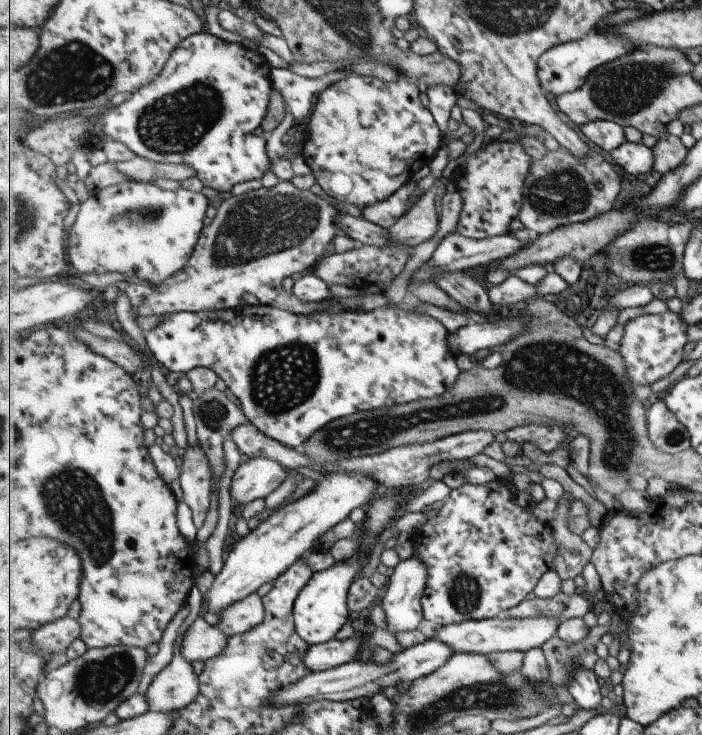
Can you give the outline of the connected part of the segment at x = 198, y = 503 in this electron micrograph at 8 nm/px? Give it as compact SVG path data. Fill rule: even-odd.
M198 439L195 446L188 446L185 450L179 480L183 499L193 511L197 528L205 524L207 510L211 506L211 494L213 494L211 479L213 479L211 462L201 446L201 440Z

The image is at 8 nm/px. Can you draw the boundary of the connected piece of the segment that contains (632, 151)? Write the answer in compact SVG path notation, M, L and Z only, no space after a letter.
M627 141L623 146L610 153L610 156L617 165L634 176L647 174L647 172L654 170L654 150L642 143Z

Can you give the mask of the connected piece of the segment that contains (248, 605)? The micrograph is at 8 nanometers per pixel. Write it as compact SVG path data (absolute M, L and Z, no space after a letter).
M253 593L219 612L216 627L231 638L258 627L265 620L265 616L263 597Z

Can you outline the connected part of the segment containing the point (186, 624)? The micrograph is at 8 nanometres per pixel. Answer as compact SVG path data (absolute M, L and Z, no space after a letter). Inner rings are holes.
M193 586L189 596L187 596L187 605L189 606L189 612L187 616L182 620L176 631L176 637L172 642L171 656L172 660L170 663L161 670L150 683L146 695L149 700L149 708L153 712L170 712L185 709L189 706L198 696L201 689L201 681L199 680L200 675L197 676L197 672L193 670L190 662L187 662L186 658L181 656L181 644L184 639L184 634L187 629L194 623L199 617L198 609L201 604L201 595L197 588ZM175 649L175 651L173 651Z

